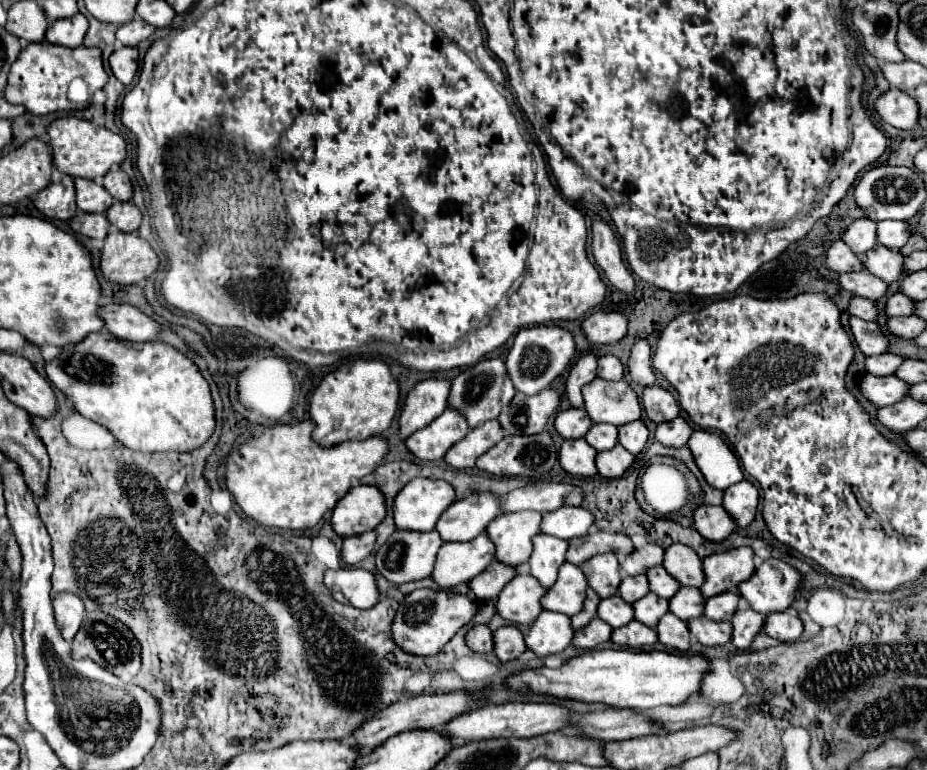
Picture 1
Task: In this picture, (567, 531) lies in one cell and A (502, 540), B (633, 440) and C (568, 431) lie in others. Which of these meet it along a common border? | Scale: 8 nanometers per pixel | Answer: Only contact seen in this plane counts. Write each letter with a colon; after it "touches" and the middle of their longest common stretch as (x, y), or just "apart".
A: touches (540, 522)
B: apart
C: apart

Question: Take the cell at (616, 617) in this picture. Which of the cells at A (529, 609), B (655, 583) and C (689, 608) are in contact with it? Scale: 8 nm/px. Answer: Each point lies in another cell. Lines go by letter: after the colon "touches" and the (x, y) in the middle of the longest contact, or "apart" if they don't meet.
A: apart
B: apart
C: apart

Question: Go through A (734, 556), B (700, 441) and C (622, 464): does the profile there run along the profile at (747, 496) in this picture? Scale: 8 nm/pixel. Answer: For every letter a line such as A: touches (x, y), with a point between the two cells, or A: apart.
A: apart
B: touches (733, 484)
C: apart

